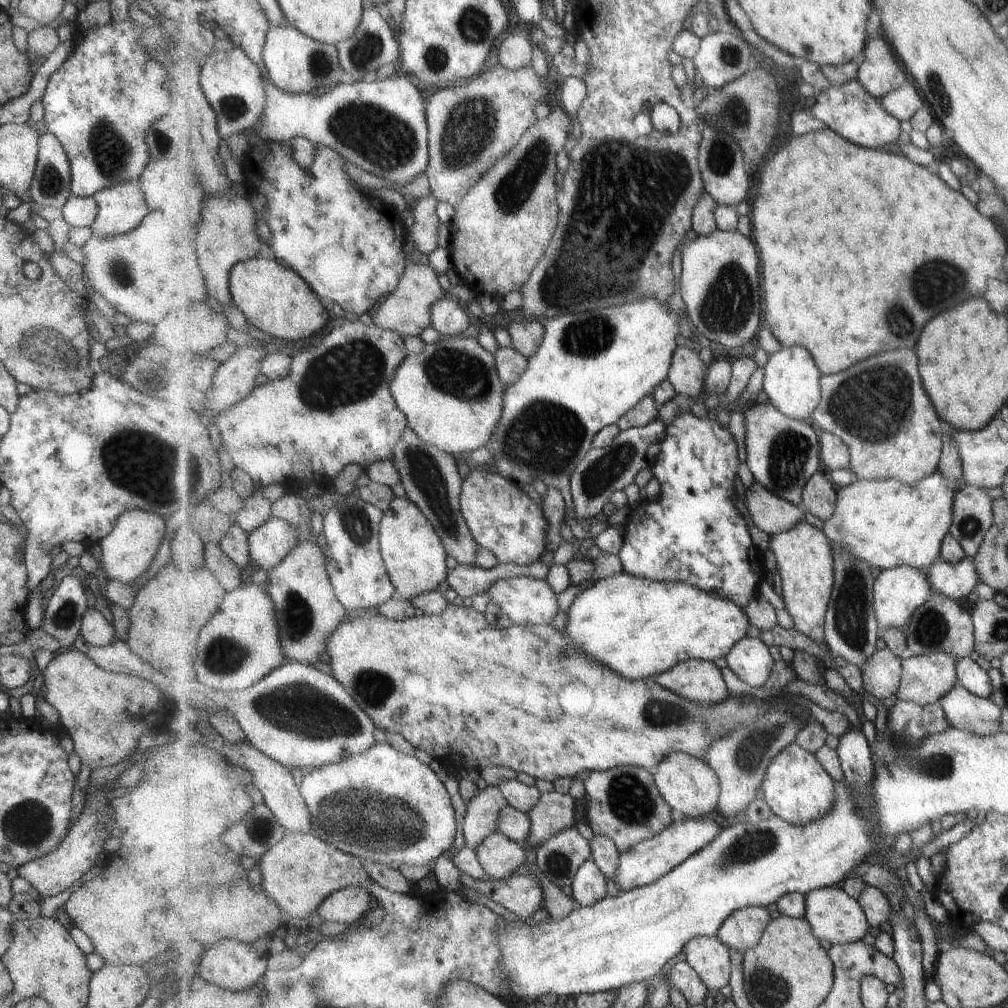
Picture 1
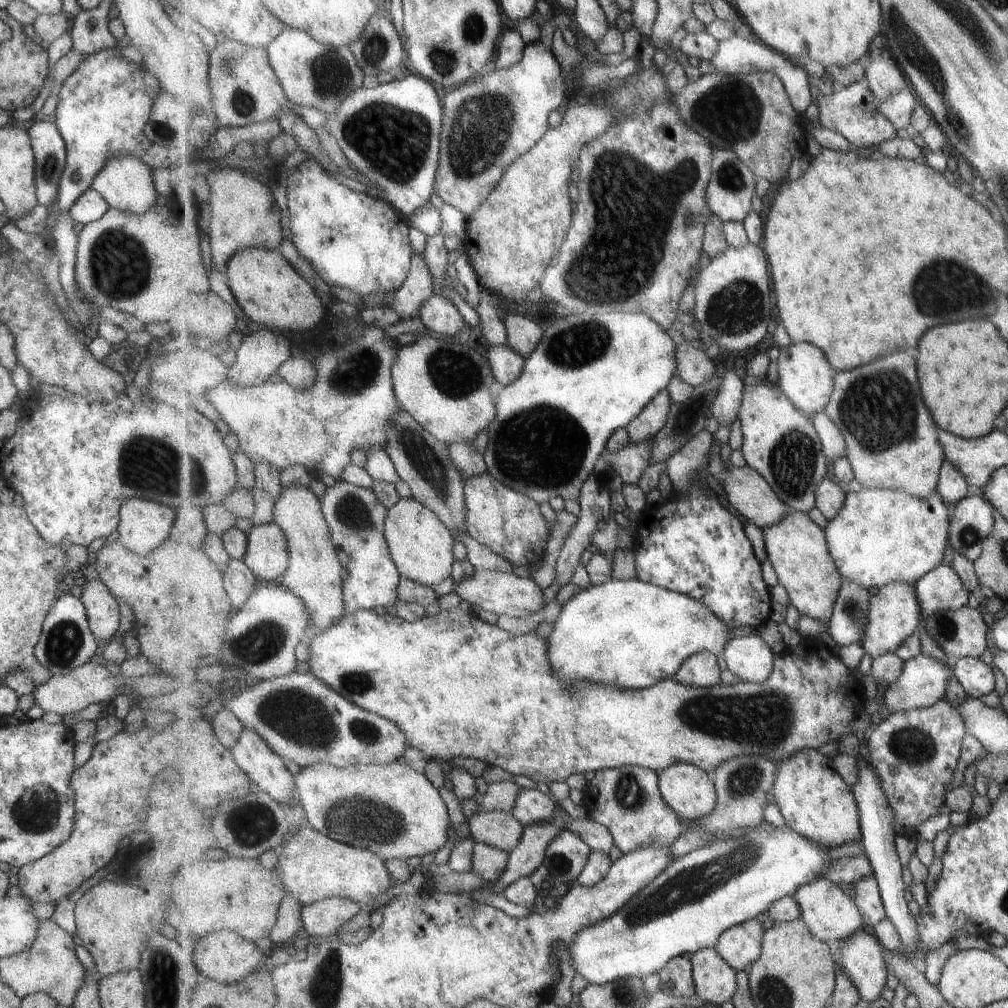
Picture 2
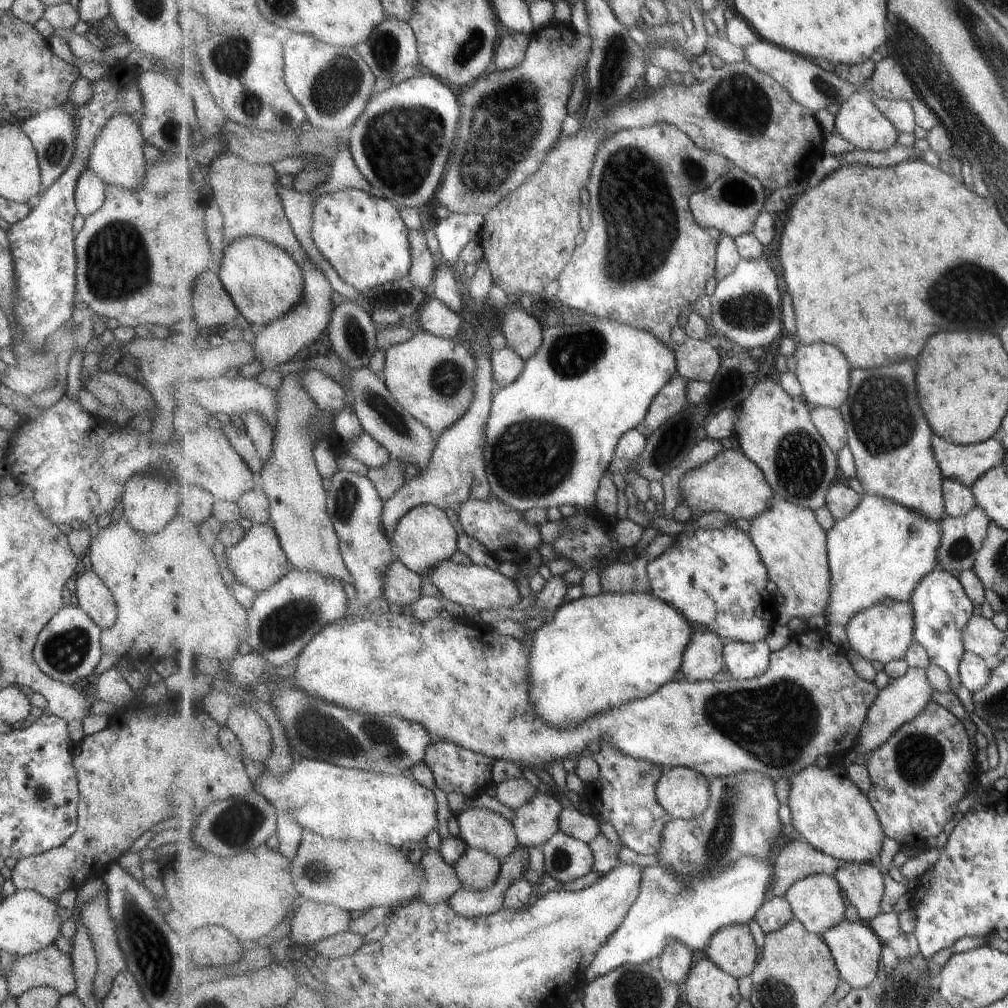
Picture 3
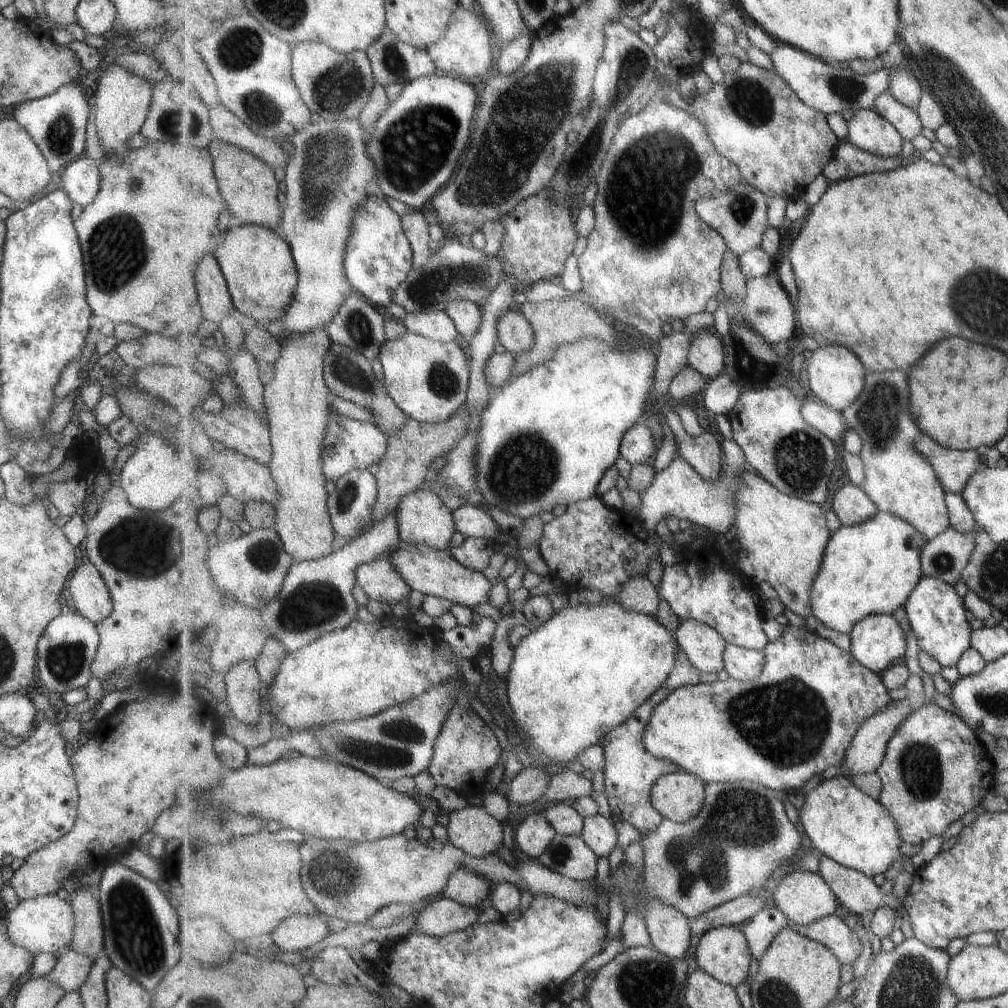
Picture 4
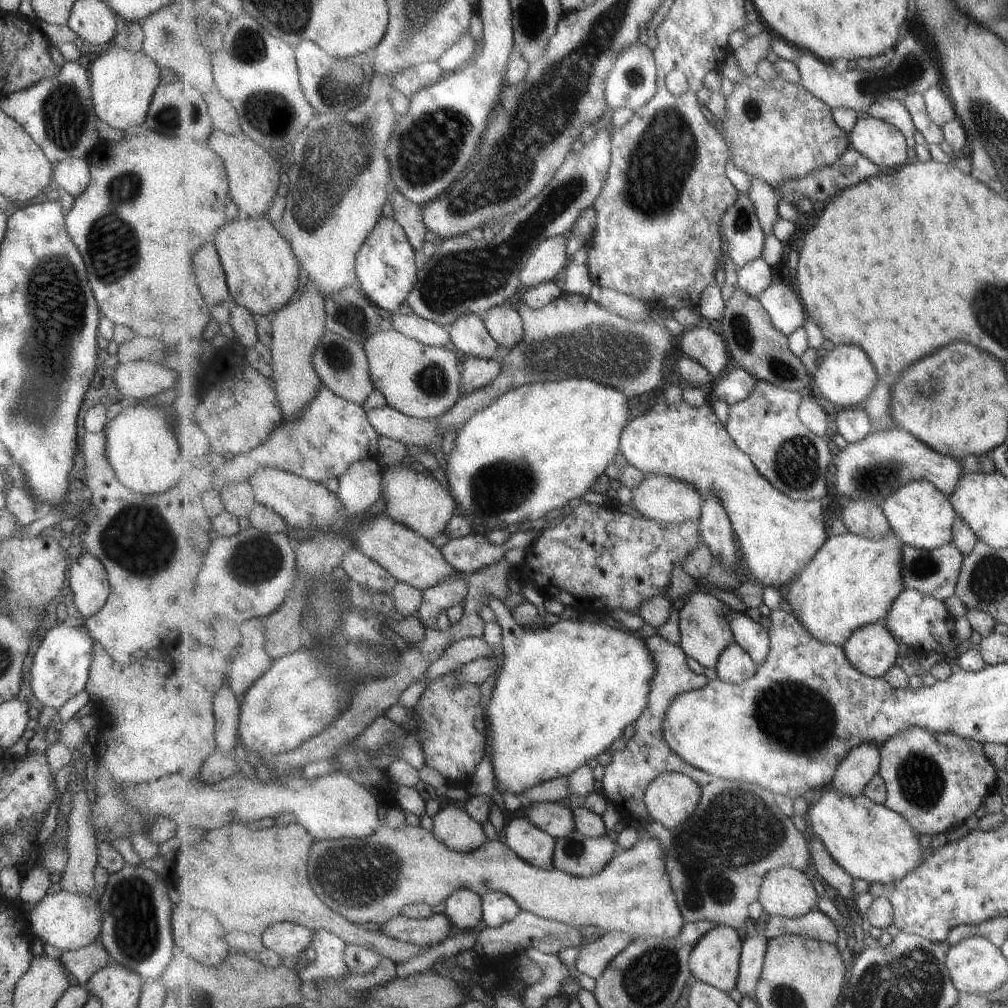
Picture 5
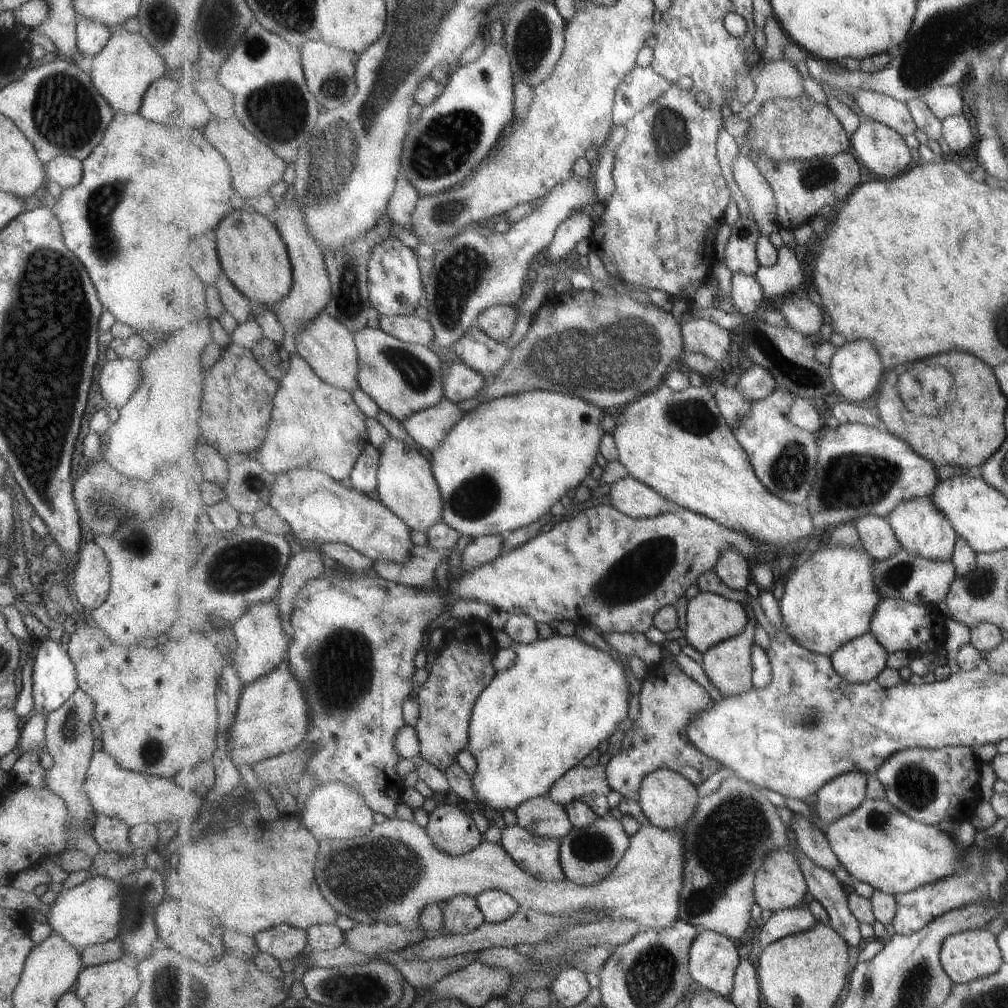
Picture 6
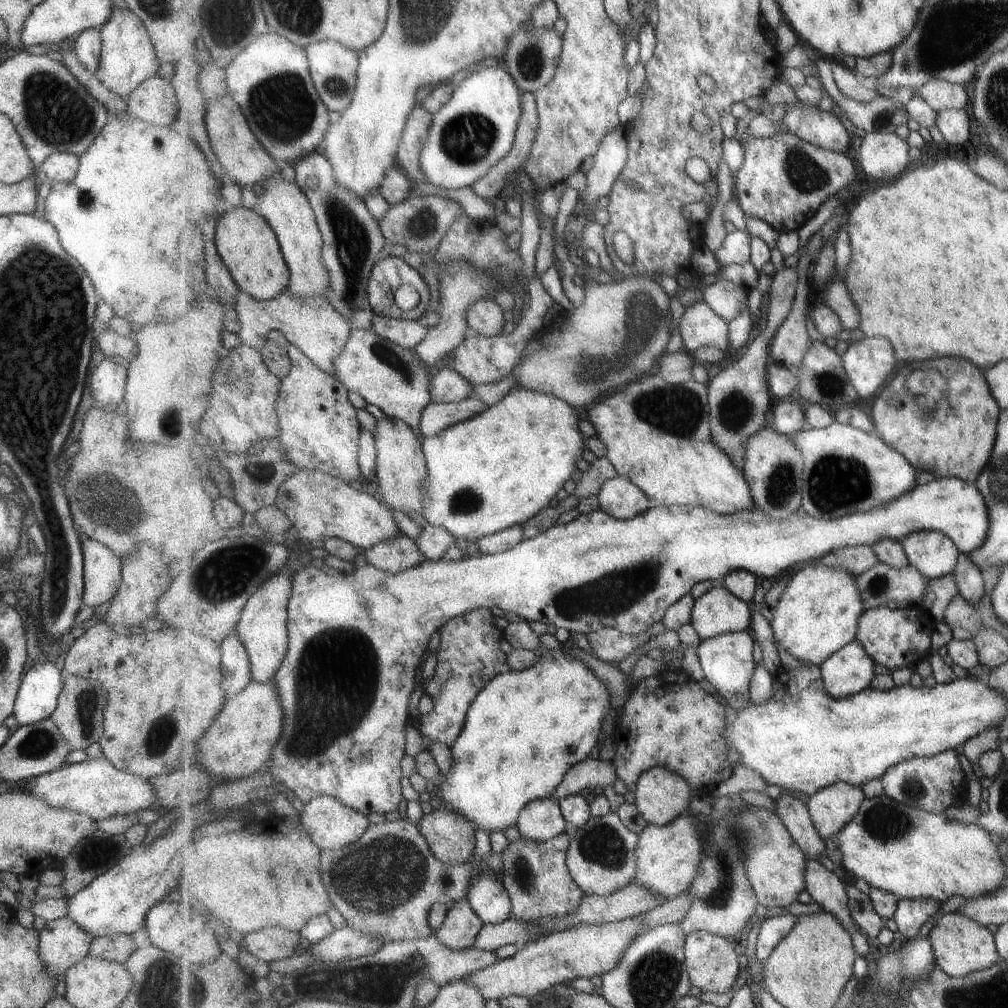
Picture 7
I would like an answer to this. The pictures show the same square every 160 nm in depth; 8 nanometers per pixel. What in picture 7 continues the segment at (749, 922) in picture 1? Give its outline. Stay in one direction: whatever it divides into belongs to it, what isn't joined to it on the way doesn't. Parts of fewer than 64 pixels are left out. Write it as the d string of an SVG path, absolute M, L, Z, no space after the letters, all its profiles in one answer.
M703 930L687 935L686 966L695 991L725 994L733 988L737 978L745 975L739 966L734 945L735 941Z

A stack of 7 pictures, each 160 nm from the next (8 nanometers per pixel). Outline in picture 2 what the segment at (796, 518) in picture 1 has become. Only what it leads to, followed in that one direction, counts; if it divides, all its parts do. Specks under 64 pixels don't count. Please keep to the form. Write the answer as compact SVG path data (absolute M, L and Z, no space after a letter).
M746 464L744 467L726 467L720 471L720 479L730 504L746 519L760 529L779 524L783 517L792 512L792 508L783 502L763 475Z

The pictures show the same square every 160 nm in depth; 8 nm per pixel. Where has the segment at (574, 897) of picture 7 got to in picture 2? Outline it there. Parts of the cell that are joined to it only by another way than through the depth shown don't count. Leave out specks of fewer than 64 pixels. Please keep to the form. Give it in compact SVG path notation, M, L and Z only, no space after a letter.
M520 788L512 813L527 826L553 818L557 810L557 802L553 802L543 792L537 789Z

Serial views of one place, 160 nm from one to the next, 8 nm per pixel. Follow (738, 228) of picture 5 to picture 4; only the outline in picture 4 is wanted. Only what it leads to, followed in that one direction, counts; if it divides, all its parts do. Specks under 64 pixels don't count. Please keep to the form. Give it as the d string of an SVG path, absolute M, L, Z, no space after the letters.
M745 179L721 195L702 196L696 203L696 210L703 220L709 223L728 244L728 248L741 256L748 250L761 247L768 229L769 197L760 189L751 186Z

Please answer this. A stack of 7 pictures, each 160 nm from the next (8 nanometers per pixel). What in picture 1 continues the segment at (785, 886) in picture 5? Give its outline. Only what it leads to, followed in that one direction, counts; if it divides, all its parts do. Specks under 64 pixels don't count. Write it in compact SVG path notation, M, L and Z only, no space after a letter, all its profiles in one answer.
M840 886L815 889L806 895L806 919L811 923L815 936L831 944L861 941L870 926L862 903L848 896Z

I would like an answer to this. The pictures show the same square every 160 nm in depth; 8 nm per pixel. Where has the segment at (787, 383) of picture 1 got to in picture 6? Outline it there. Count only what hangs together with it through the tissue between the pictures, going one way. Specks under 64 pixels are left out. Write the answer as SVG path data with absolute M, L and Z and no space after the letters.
M863 340L846 342L842 347L837 347L828 367L838 398L859 404L875 394L875 389L881 384L881 378L884 378L886 371L878 350L871 342Z

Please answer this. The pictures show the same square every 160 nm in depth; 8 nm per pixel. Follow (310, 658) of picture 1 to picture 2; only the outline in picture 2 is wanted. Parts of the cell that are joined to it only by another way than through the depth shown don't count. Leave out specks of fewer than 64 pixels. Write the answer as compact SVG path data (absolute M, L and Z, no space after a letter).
M289 485L284 487L274 508L274 520L284 531L288 540L290 568L283 580L284 585L297 591L312 610L312 628L310 637L325 629L343 617L344 604L344 566L340 560L339 550L332 538L330 524L325 518L322 503L309 487Z

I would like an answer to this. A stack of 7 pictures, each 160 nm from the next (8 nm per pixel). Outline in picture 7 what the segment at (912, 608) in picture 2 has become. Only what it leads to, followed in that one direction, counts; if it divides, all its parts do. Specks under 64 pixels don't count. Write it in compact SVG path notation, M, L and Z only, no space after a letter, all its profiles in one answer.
M855 640L821 666L823 688L833 698L856 696L871 687L875 665L865 646Z

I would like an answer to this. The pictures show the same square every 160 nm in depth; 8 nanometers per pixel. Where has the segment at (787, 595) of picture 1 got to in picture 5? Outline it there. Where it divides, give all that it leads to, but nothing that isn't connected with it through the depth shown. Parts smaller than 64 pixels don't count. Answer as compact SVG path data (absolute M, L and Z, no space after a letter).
M663 400L653 408L646 409L642 416L630 422L621 434L620 452L627 458L629 465L649 475L659 474L669 476L679 483L687 482L687 486L699 490L704 500L719 498L723 508L727 510L738 539L739 552L747 563L749 573L756 581L761 582L764 588L773 587L786 591L791 582L795 582L803 574L803 570L807 570L809 562L815 558L815 554L819 553L831 535L823 502L794 500L775 488L755 467L751 458L735 444L726 426L719 422L717 414L708 404L695 408L685 400L679 404L669 404Z

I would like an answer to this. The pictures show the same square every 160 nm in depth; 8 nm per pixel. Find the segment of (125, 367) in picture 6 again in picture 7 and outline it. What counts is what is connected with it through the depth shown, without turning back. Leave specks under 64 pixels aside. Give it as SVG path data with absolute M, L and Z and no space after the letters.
M101 360L87 378L89 394L99 406L114 409L124 400L127 368L111 360Z

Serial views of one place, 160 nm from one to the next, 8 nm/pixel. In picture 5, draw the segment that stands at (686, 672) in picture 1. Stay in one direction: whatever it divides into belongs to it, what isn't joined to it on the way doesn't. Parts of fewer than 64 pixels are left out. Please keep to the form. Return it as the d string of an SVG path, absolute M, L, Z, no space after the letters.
M696 589L679 606L680 646L689 658L707 669L716 669L719 658L734 643L734 634L723 614L725 607L719 598L707 594L705 589Z

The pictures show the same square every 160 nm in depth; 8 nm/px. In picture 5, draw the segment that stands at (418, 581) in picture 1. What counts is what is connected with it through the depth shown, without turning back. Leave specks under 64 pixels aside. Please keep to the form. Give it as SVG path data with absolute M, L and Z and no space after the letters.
M403 461L395 468L383 469L382 497L387 500L386 515L431 541L441 534L446 534L447 526L455 516L456 502L435 478L423 472L415 472L407 465L408 461Z

